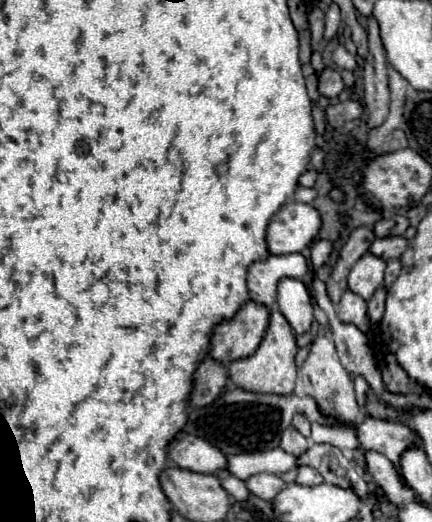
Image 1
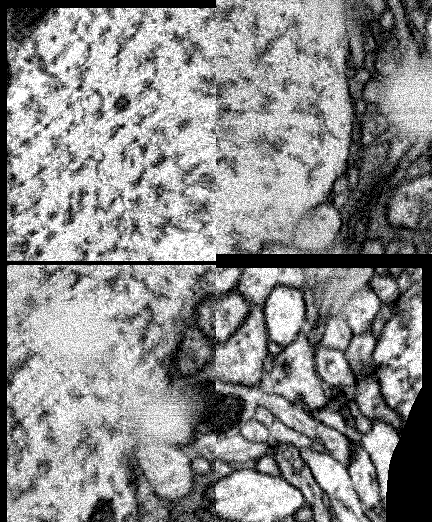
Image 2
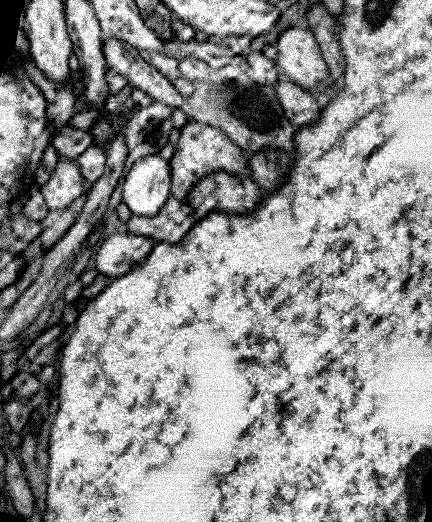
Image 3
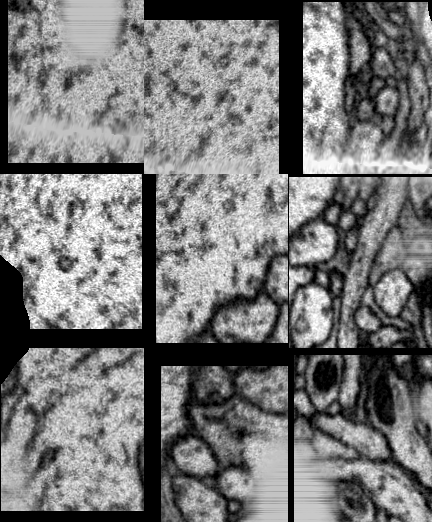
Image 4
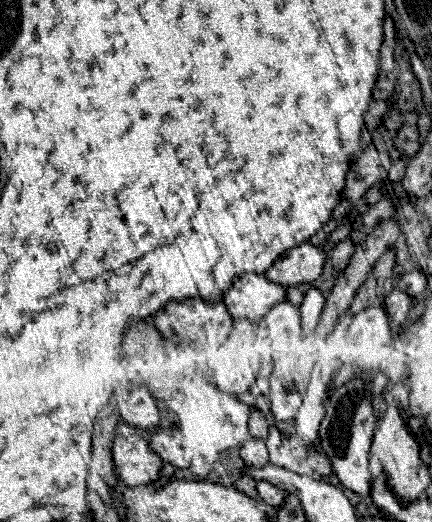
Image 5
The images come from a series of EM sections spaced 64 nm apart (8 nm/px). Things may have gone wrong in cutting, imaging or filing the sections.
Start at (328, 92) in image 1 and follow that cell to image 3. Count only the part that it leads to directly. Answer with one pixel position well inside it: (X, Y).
(23, 385)

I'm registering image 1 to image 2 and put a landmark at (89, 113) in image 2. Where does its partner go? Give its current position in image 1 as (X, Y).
(49, 161)

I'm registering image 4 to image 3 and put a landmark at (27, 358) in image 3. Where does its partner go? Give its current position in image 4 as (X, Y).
(383, 128)

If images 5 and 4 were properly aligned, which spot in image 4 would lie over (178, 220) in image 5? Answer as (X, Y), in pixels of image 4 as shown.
(194, 225)

